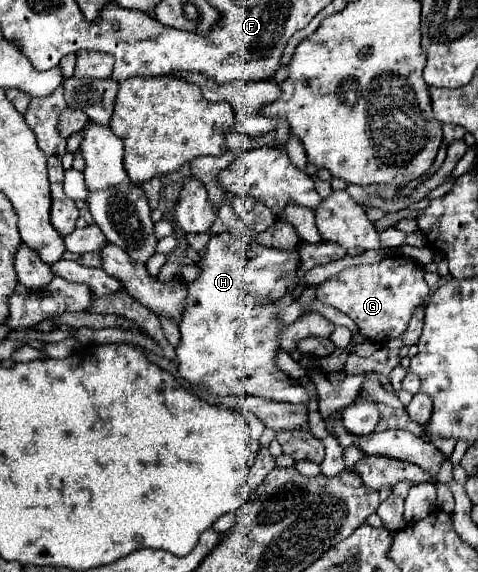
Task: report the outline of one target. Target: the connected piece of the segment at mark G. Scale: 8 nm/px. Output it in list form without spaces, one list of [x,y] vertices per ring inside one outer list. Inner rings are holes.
[[[389,256],[377,264],[351,266],[341,270],[339,274],[327,278],[317,286],[317,300],[345,312],[371,342],[385,344],[391,338],[399,338],[415,308],[425,306],[429,300],[429,286],[423,278],[425,270],[411,258],[405,256]]]

